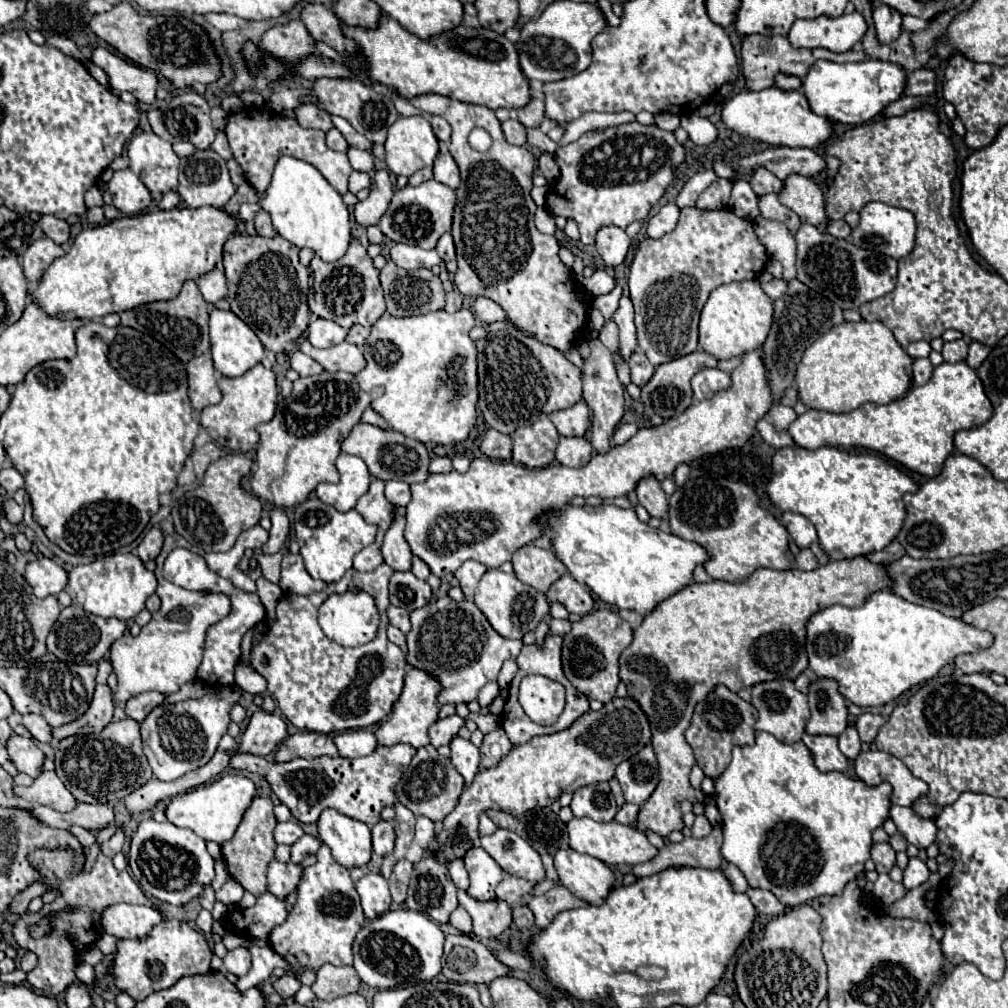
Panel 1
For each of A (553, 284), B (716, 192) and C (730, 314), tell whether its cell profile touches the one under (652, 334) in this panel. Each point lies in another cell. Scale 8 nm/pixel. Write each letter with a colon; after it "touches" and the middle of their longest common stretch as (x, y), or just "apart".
A: apart
B: touches (709, 209)
C: touches (708, 298)

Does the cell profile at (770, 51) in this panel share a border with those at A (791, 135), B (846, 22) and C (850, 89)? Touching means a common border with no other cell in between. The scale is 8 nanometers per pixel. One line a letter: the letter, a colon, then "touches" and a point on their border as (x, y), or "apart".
A: touches (759, 90)
B: touches (816, 47)
C: touches (831, 61)

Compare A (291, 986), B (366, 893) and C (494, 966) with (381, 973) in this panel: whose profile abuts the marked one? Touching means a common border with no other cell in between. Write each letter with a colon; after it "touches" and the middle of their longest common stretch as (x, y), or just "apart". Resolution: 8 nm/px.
A: apart
B: touches (379, 915)
C: touches (442, 956)

